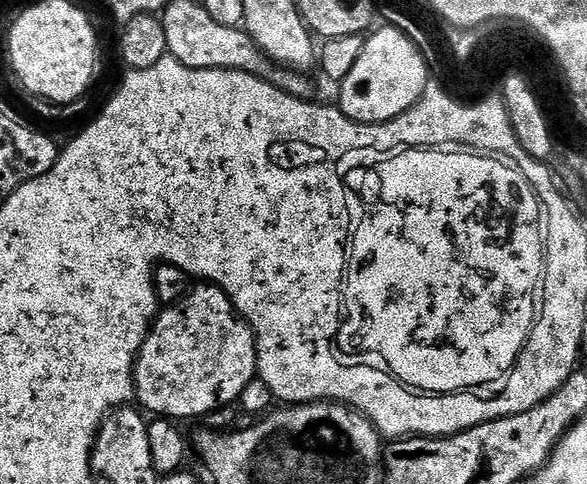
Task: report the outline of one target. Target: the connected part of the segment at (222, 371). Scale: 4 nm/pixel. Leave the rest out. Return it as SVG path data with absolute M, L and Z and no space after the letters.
M199 283L187 296L174 305L166 306L156 316L135 361L135 395L138 404L148 414L155 413L151 415L163 419L203 419L215 408L236 404L242 398L245 387L249 387L249 383L256 377L257 351L251 326L239 316L223 289L218 285Z

